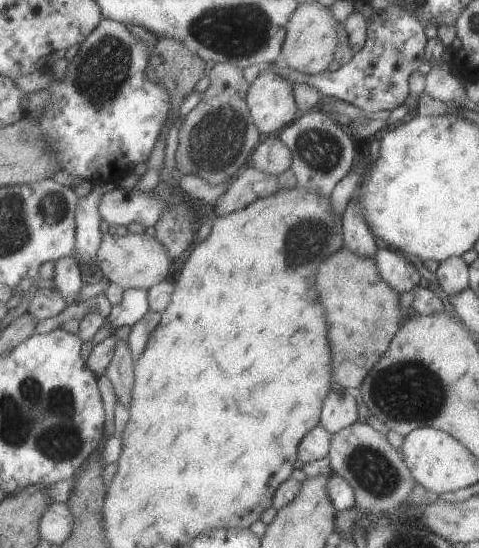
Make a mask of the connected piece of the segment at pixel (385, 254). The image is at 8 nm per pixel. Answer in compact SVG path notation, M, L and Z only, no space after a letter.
M380 244L375 256L380 279L397 294L409 292L420 283L415 265L398 250Z

